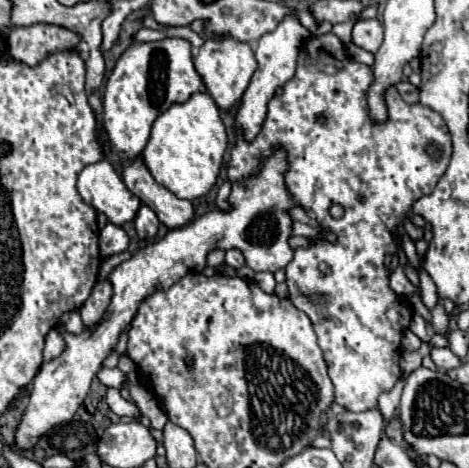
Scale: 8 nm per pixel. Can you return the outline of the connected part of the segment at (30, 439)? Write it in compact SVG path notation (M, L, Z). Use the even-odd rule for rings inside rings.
M276 150L268 160L264 160L264 166L258 174L232 184L232 212L212 210L178 230L170 230L166 238L142 248L130 260L122 262L118 268L110 272L108 280L114 286L114 296L102 320L86 328L78 336L64 332L64 328L60 326L60 332L66 340L66 350L52 362L44 362L34 378L30 402L16 432L18 448L30 450L36 444L36 440L44 436L52 426L68 422L76 414L90 390L92 378L102 368L102 360L110 354L122 330L136 316L140 302L156 288L168 288L184 274L204 270L206 254L210 250L238 248L246 256L246 266L250 266L254 272L276 272L292 260L294 250L288 246L288 238L292 236L292 218L286 210L292 208L294 202L284 186L286 168L286 154L282 150Z

